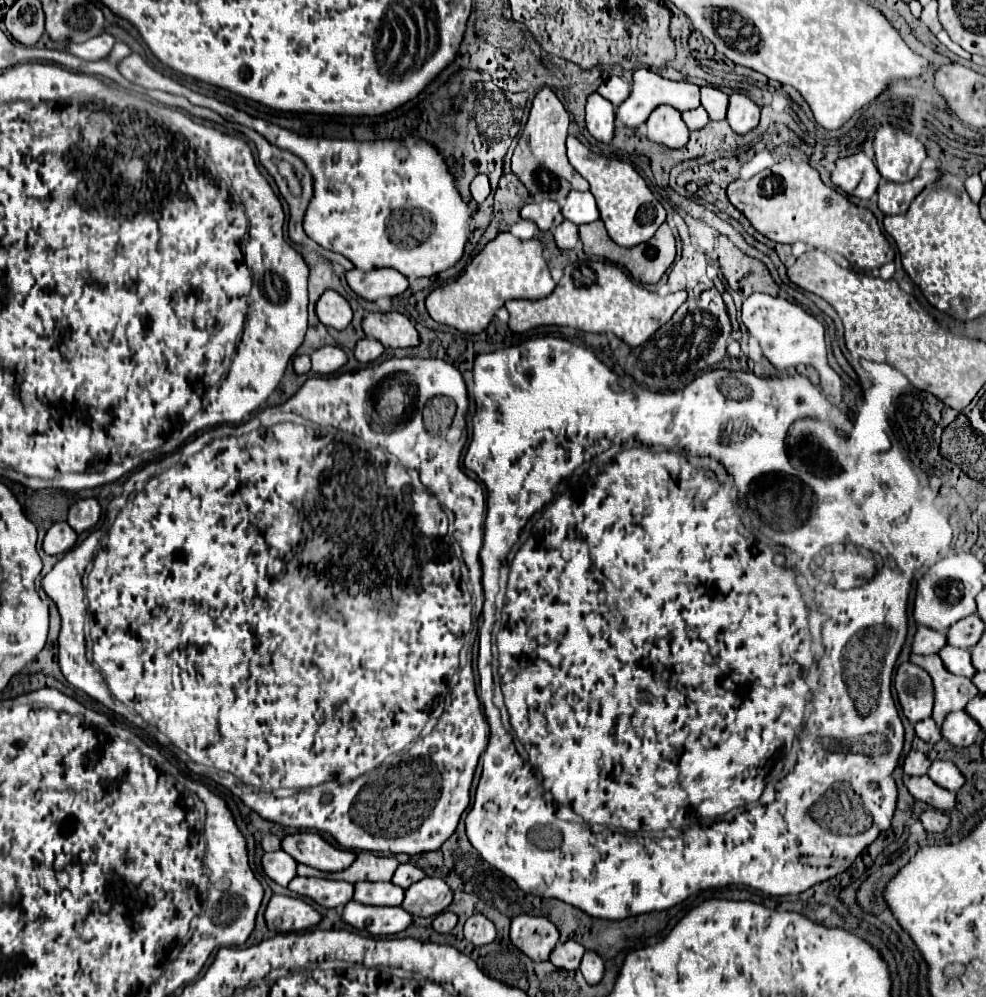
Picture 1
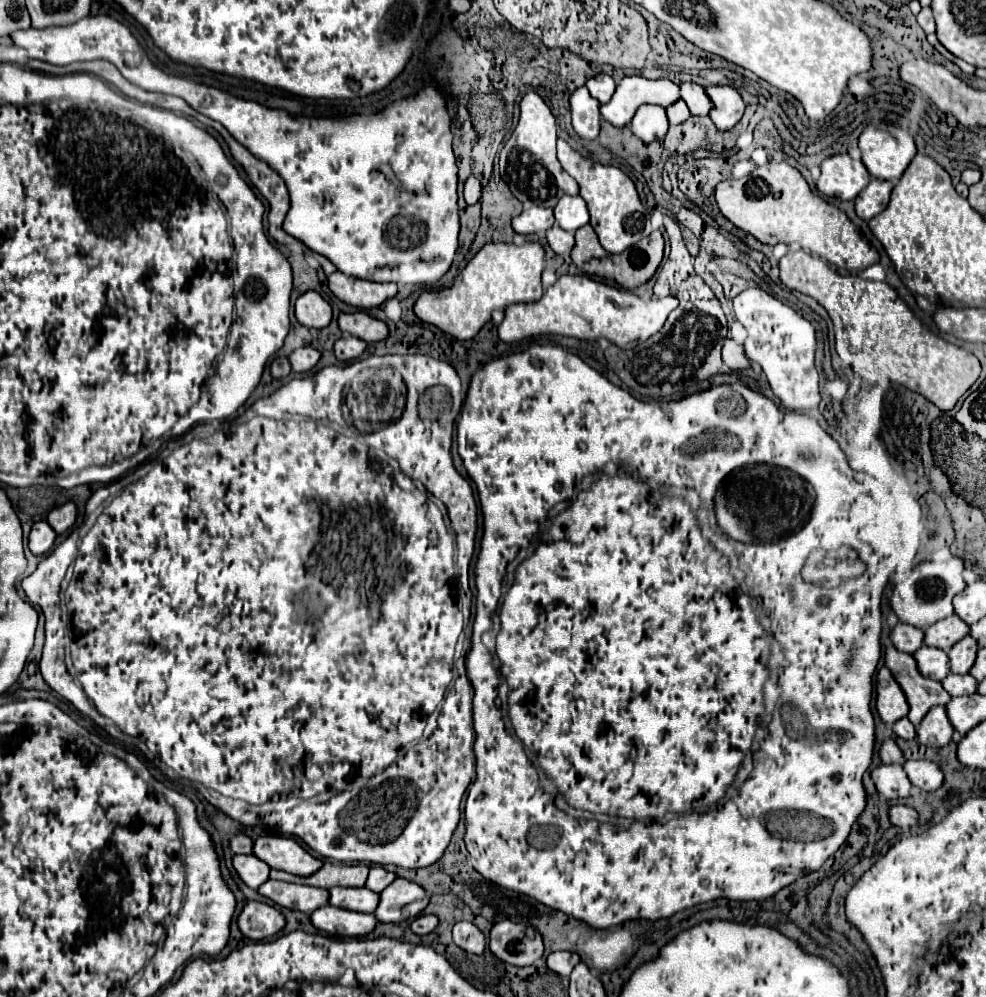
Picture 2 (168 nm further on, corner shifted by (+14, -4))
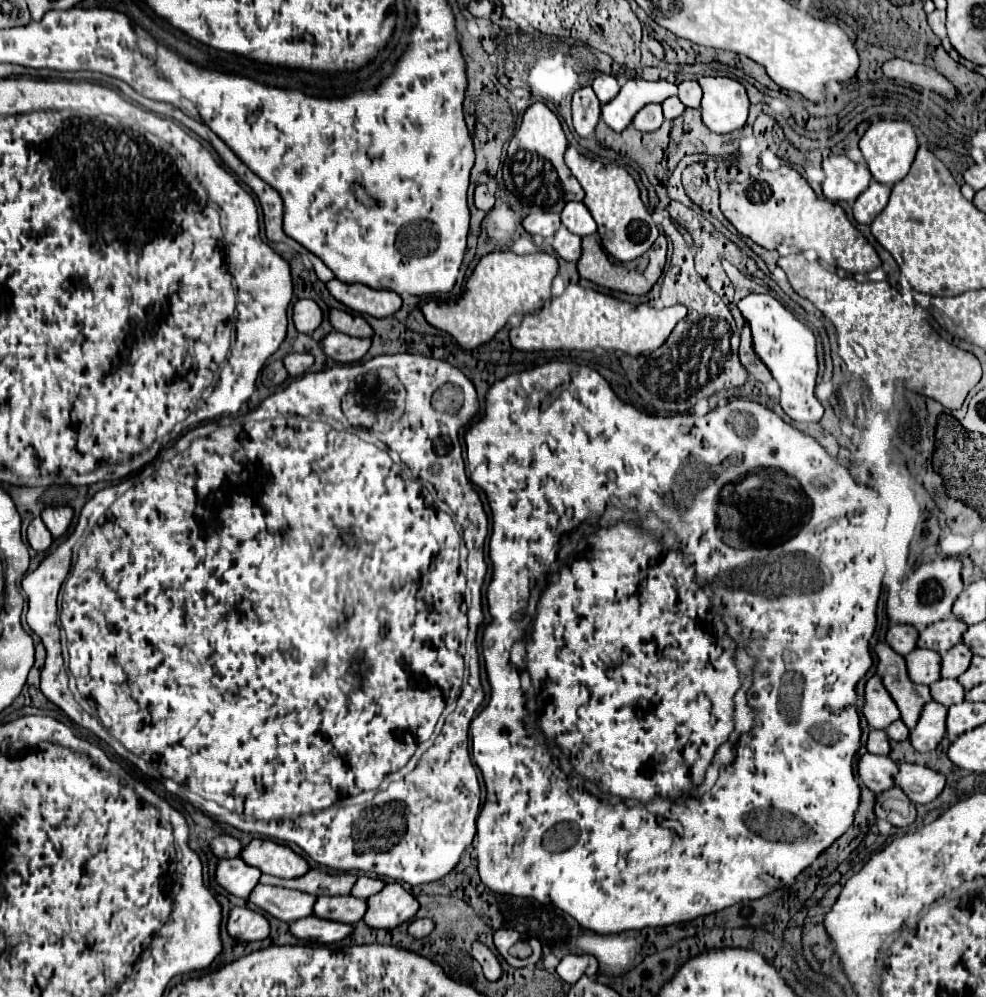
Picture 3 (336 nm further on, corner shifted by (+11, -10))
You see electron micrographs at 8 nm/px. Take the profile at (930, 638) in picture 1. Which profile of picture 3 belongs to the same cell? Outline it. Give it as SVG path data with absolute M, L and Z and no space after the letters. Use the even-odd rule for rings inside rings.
M893 625L887 631L889 647L903 657L917 647L917 639L919 639L919 633L911 625Z

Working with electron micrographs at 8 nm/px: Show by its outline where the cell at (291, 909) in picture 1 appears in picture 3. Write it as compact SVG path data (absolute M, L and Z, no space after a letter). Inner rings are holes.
M233 907L227 921L227 931L237 941L263 941L269 937L269 921L247 907Z

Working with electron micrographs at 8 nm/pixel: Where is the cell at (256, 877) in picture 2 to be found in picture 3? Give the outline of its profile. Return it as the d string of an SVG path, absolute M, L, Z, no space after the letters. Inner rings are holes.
M241 857L221 859L217 865L217 883L235 897L249 897L253 887L259 883L259 869L247 865Z

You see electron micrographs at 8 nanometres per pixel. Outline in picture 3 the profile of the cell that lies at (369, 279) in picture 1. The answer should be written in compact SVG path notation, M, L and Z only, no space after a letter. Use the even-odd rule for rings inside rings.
M333 279L327 283L329 293L347 305L349 309L357 313L367 313L371 317L383 319L393 315L401 307L401 297L393 291L383 291L383 289L371 289L367 285L359 283L343 283L339 279Z

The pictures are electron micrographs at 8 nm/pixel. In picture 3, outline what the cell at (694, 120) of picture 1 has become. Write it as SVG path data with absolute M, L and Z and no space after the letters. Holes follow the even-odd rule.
M669 97L669 99L665 99L665 101L661 103L661 107L663 107L663 115L665 115L665 119L669 119L669 121L681 117L683 111L687 109L677 97Z

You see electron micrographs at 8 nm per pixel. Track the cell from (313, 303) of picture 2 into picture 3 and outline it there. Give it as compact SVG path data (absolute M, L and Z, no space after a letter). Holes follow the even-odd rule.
M301 299L293 307L293 321L299 333L313 333L321 325L323 313L313 299Z

